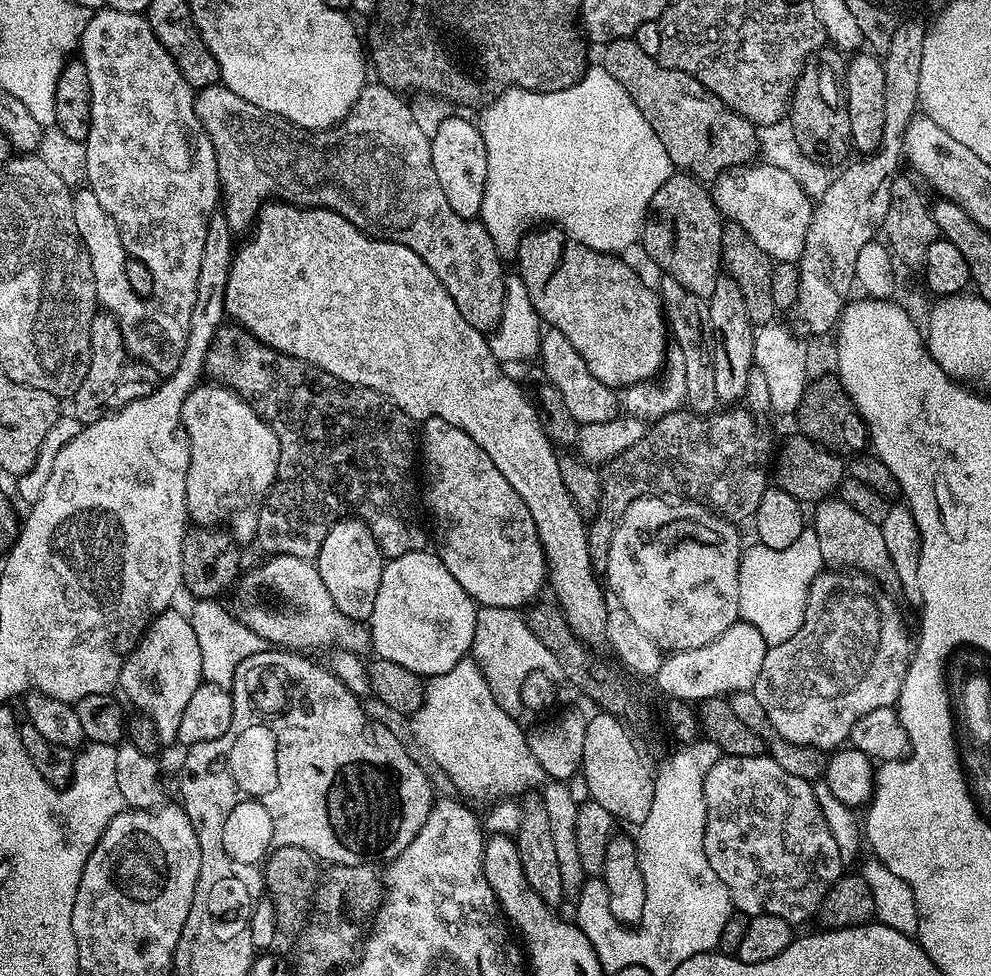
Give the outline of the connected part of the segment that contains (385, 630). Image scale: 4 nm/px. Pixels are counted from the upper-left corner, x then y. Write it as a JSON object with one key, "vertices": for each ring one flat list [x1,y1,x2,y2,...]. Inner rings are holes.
{"vertices":[[425,550,423,552,411,552,410,554,402,554,401,556,393,556,385,563,382,570,382,582,378,582,378,598,374,598,374,610,368,617,366,623,370,629,370,648,381,660,389,660,390,662,398,662,398,666,406,666,406,670,410,670,414,674,418,674,422,678,437,676,438,674,446,674,446,670,454,670,454,666,458,666,458,662,465,659,472,651,472,643,474,642,474,630,476,629,476,614,478,605,476,601,470,598,470,594,466,594,466,590,462,590,462,586,458,586,454,574,450,574,450,570,446,570,446,566,440,561,439,555,435,551]]}

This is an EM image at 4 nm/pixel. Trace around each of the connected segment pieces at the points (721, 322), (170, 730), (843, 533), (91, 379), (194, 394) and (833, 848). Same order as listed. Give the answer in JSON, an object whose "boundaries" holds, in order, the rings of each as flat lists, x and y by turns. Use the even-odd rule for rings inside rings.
{"boundaries":[[[721,274,717,285,714,286,714,293,706,299,710,310,712,369,717,398,721,405,736,406,745,399,747,375,755,363,753,358,754,325,746,312,742,290,739,289,732,276]],[[177,610,155,616,148,629,136,643,136,649,124,659,120,671,119,691,128,695,127,703,135,706,154,722,161,745,177,743,178,725,186,702,190,702,194,690,204,680,202,674,202,650,198,650,198,638,194,638,191,619]],[[839,498,824,499,815,505,816,513,811,513,810,530,818,538,825,565,832,570,855,570,871,576,877,582,893,579,890,553,882,538,881,525,869,522,863,514,858,514,846,506]],[[97,311,96,317,90,322,90,354,86,367,71,393,71,396,73,395,71,415,75,416,81,425,93,424,95,420,101,420,108,413,150,394,161,380,162,376,159,373,134,359,124,349,122,330,118,330,118,322,112,313]],[[198,383,182,402,180,423,192,449,186,474,188,518,196,526,227,526,237,544,251,545,260,507,278,470,278,439,235,390,207,383]],[[767,754,750,758,721,755,720,760,714,762,714,766,710,766,710,770,704,776,704,797,706,798,706,830,704,831,706,862,710,862,710,870,714,870,718,878,722,878,732,899,733,909,746,913,750,918,762,914,774,914,774,918,786,918,786,922,793,926,806,923,811,916,813,919,819,913,830,886,834,886,834,882,840,879,846,868,840,860,838,842,820,809,813,781,794,778,794,774,782,770,782,766,778,766,778,762,774,762,774,758]]]}

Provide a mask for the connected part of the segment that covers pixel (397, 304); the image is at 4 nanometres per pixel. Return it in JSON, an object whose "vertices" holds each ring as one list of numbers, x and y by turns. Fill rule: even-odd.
{"vertices":[[265,202,261,204,246,239,248,241,241,248,239,245,235,249,232,265,229,266,224,300,227,319,240,325,266,347,280,351,284,355,305,360,306,363,334,374,334,378,338,378,342,382,356,384,358,387,368,388,385,396,393,406,403,410,412,422,423,422,435,418,442,422,450,422,450,426,458,426,458,430,470,434,470,438,474,438,474,442,478,442,478,446,482,446,482,450,486,450,486,454,490,454,490,462,494,462,498,474,502,474,502,478,506,478,506,482,510,482,510,486,514,486,518,498,522,498,522,502,526,502,526,510,530,510,530,518,534,518,534,526,538,530,538,538,542,542,544,556,548,559,547,583,550,588,552,584,553,590,556,591,554,599,560,605,560,610,564,613,570,630,577,639,588,646,596,646,596,643,601,643,604,640,609,605,604,604,606,592,602,587,601,577,600,580,596,577,599,576,597,569,592,566,585,517,580,515,578,506,574,506,570,494,566,491,566,485,562,482,560,456,557,449,544,433,544,424,537,405,533,401,531,404,527,394,504,373,505,365,497,361,491,352,489,337,481,329,470,326,470,322,466,322,466,318,462,318,462,310,458,310,458,306,454,302,454,298,450,298,446,286,442,286,442,282,438,282,438,274,434,274,434,270,430,270,430,266,426,266,426,262,422,262,422,258,418,258,418,254,414,254,414,250,410,250,398,242,375,240,372,236,360,232,358,226,354,226,346,218,342,218,342,214,329,208,300,208,297,204]]}

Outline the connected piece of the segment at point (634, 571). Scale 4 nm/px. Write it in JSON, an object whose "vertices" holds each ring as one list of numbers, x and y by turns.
{"vertices":[[641,496,640,499,634,501,626,510,626,514,622,514,622,518,618,522,618,530,614,530,614,538,610,542,610,550,608,551,608,567,606,569,606,588,609,593,616,595,615,603,626,610,626,614,630,614,630,618,634,618,635,624,645,632,650,638,654,638,654,642,665,653,685,652,686,650,698,650,698,646,706,646,710,642,714,642,714,638,721,636,726,630,730,630,730,626,734,626,740,620,740,607,738,606,738,566,740,565,740,554,742,551,742,543,740,544,740,532,735,523,728,522,723,526,724,532,720,529,721,521,717,519,709,509,703,504,695,502,673,502,668,498,657,498,651,496]]}

